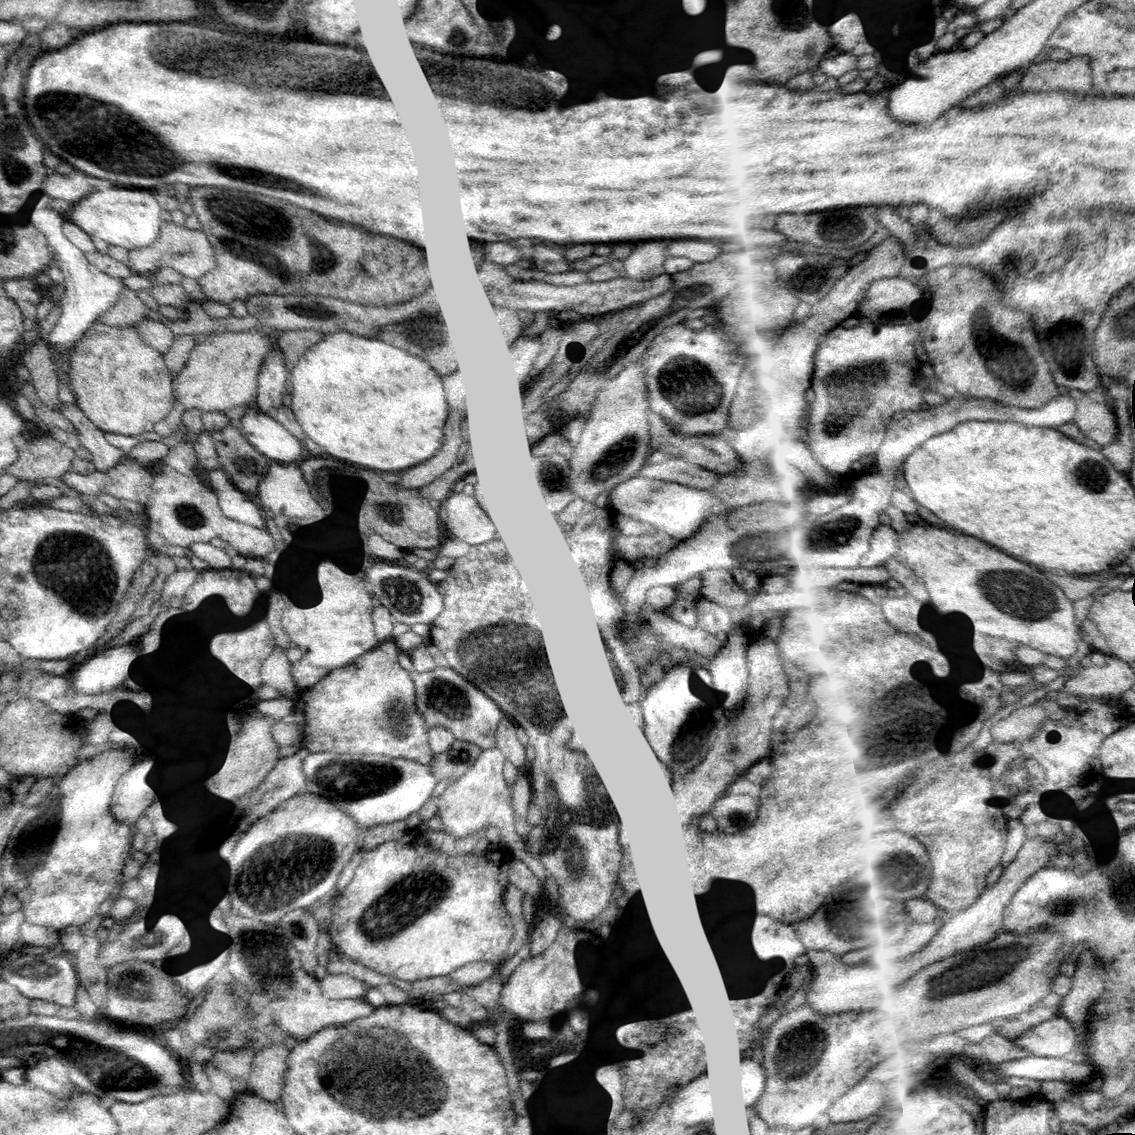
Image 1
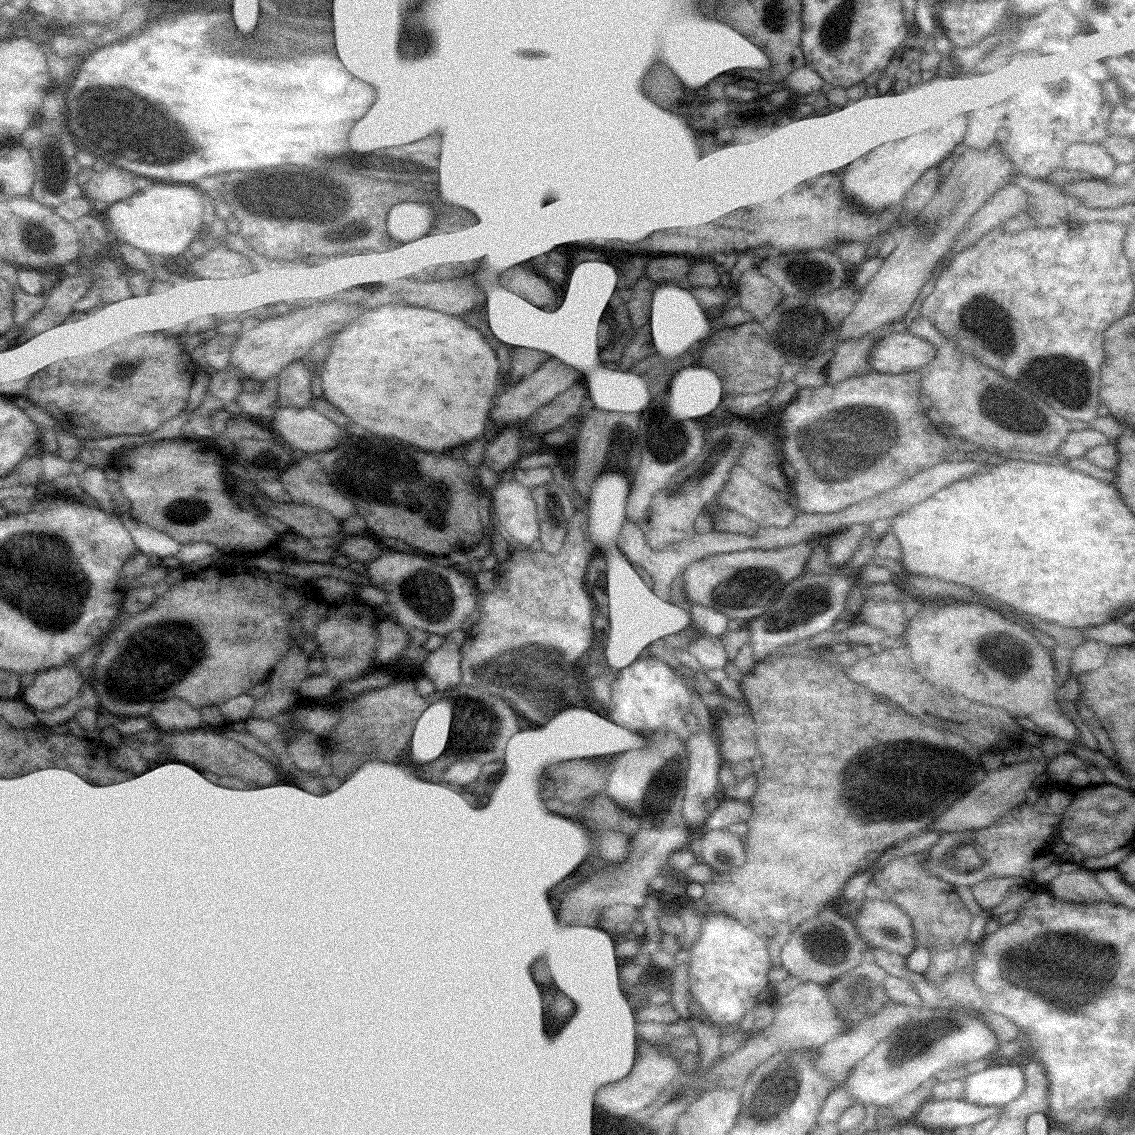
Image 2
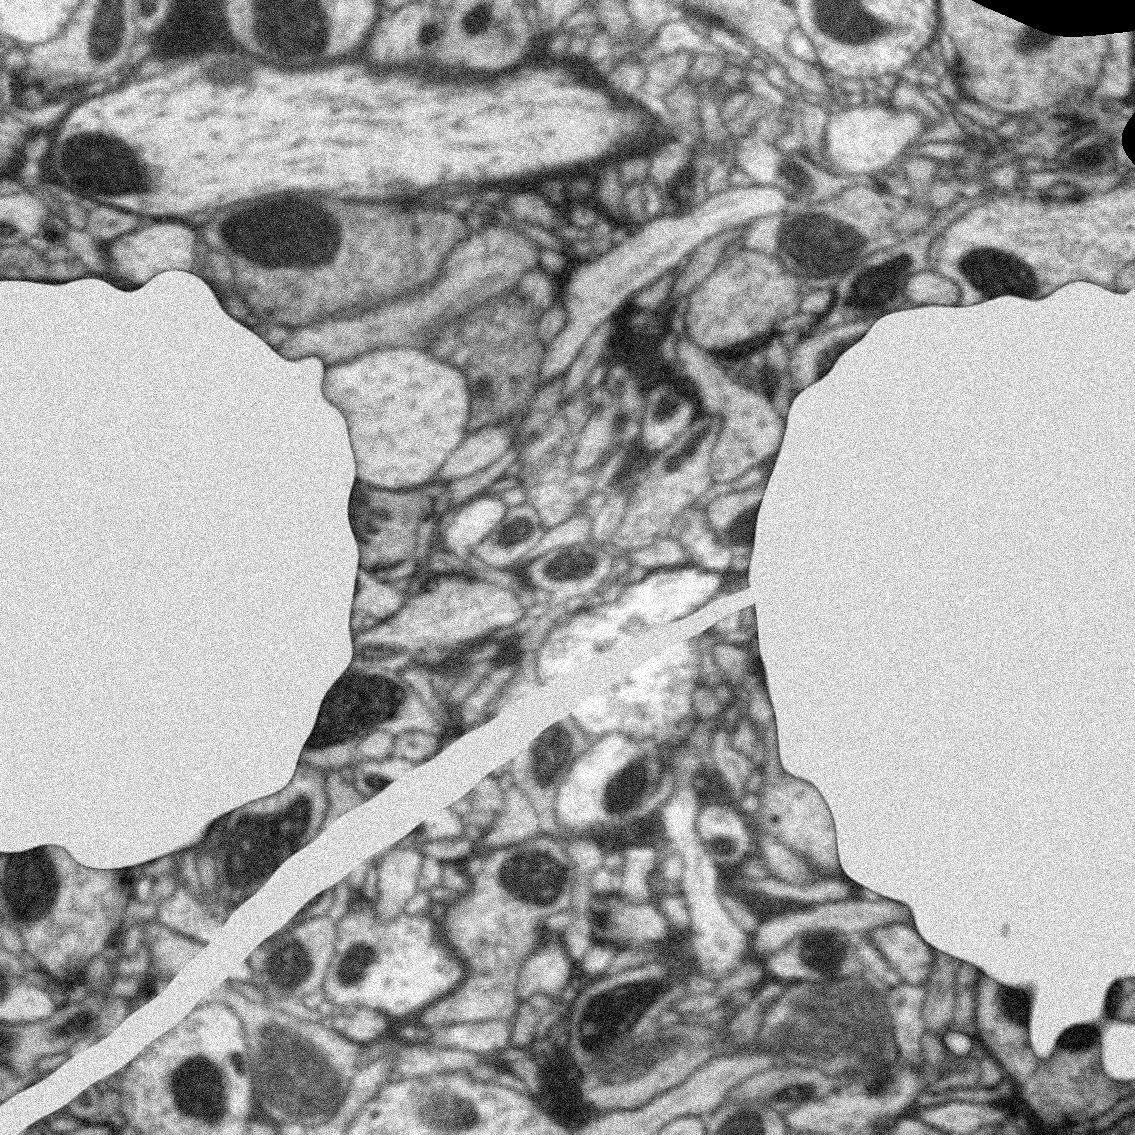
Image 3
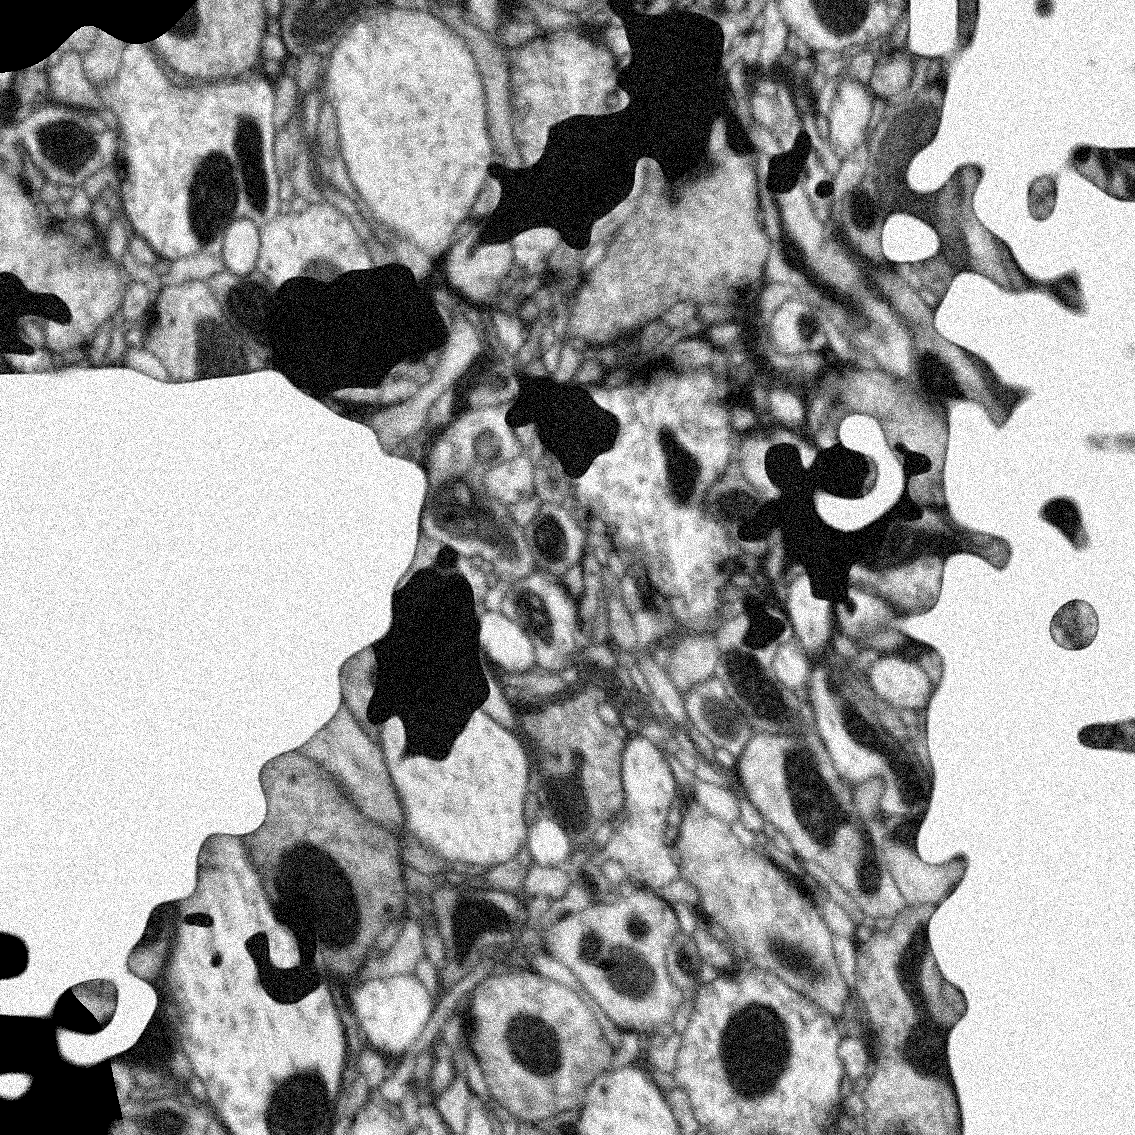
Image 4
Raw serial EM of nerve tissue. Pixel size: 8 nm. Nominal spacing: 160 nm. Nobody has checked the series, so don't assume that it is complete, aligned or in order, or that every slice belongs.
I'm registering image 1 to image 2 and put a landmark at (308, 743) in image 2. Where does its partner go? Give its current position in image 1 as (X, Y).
(297, 733)

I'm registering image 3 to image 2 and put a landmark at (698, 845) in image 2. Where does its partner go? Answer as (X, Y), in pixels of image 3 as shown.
(683, 815)

